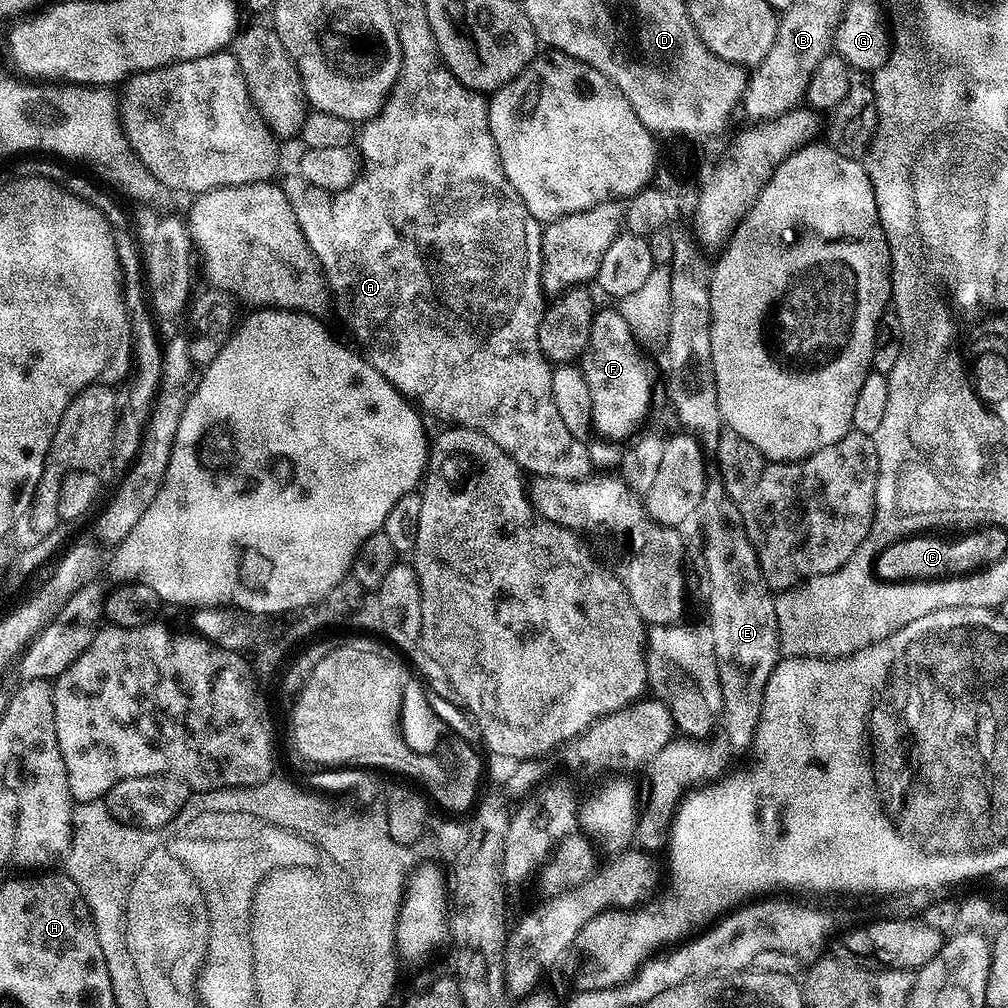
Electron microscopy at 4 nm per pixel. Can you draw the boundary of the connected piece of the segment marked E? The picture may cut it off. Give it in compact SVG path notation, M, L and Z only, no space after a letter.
M719 479L708 481L700 503L699 520L704 531L704 568L708 571L706 624L714 632L721 678L722 728L724 724L724 736L734 747L744 748L757 739L768 680L774 675L782 656L776 602L746 534L740 505L728 497Z

